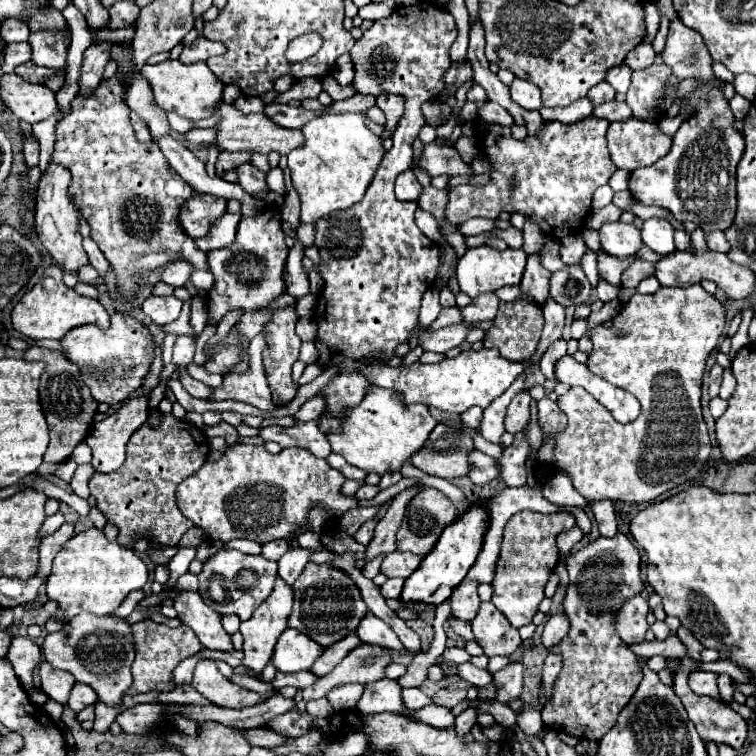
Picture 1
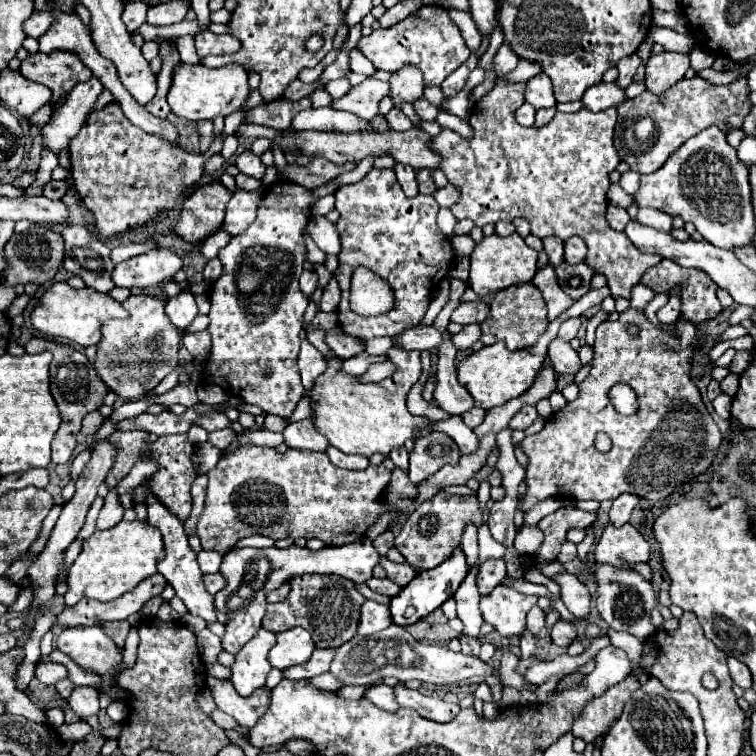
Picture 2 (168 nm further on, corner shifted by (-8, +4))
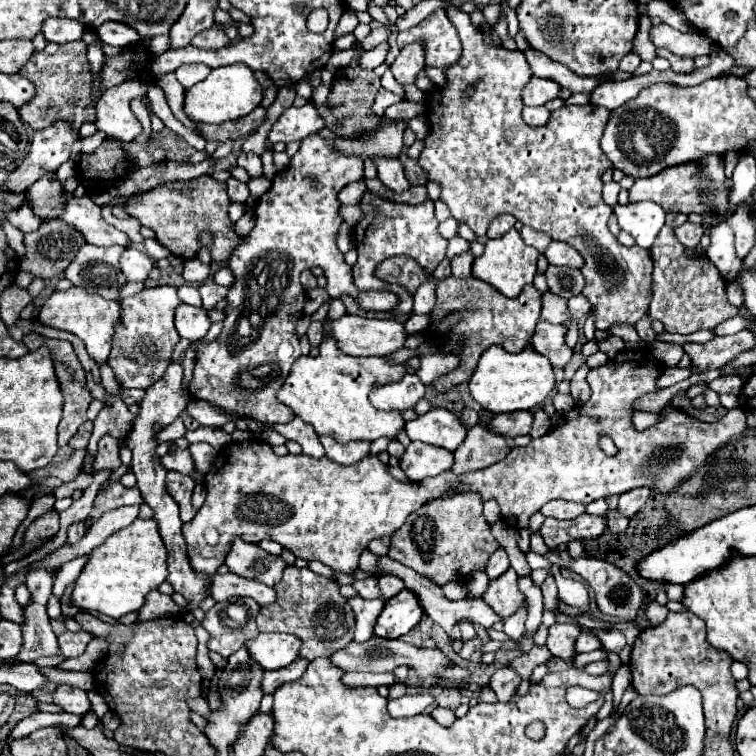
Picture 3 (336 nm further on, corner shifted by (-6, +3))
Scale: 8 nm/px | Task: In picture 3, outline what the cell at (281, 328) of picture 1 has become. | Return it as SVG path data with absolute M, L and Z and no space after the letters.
M310 135L302 141L300 151L292 157L290 165L276 173L270 191L266 191L256 201L256 225L254 229L242 239L238 247L230 253L230 259L226 259L226 267L234 275L234 283L228 289L228 303L224 307L226 319L222 335L218 335L216 341L202 347L196 347L196 367L194 377L190 383L190 395L196 399L206 399L226 411L234 411L240 415L250 415L260 423L276 425L276 423L290 423L294 419L294 413L290 407L284 407L284 403L276 397L278 389L286 381L286 375L290 373L292 363L300 357L300 343L296 337L296 321L302 315L304 303L306 303L306 291L300 285L298 277L304 269L320 267L327 278L326 290L332 299L338 298L344 293L354 297L364 311L382 311L390 313L398 307L398 295L392 291L362 291L356 287L352 277L352 267L344 263L344 255L336 247L336 231L342 223L338 215L338 191L352 183L360 181L364 177L362 161L358 157L346 157L342 153L336 153L332 149L332 141L320 139L318 135Z

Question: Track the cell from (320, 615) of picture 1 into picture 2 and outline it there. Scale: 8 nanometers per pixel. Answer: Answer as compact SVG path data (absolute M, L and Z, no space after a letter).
M300 574L290 580L290 594L284 602L268 604L262 626L270 632L286 632L294 626L302 626L312 634L316 648L338 648L348 642L358 628L360 606L366 598L354 588L354 582L348 582L340 576L320 576L320 574Z

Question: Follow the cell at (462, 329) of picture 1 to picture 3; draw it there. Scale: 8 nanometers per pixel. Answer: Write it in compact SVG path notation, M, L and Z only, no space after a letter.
M344 315L330 323L324 323L324 333L332 333L338 339L340 351L348 355L390 355L404 349L406 331L398 321L364 319L358 315Z

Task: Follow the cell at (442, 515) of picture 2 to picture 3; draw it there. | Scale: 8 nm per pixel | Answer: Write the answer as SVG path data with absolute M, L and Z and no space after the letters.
M460 493L448 499L436 499L410 513L406 523L394 531L388 555L402 565L430 577L434 583L464 581L474 569L484 569L488 557L500 547L492 537L490 525L482 515L482 497L478 493Z

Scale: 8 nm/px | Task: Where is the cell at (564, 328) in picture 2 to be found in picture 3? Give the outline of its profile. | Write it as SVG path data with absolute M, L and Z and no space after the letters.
M576 295L576 297L572 297L568 301L568 311L570 311L570 323L564 323L566 327L578 323L590 311L590 303L588 303L588 299L584 295Z

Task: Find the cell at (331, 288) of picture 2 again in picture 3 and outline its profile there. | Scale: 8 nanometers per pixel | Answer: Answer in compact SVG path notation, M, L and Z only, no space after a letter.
M324 335L318 357L302 355L293 363L290 375L278 391L278 399L282 399L282 403L286 403L304 423L310 423L318 435L328 435L338 443L372 443L380 437L396 441L406 421L398 411L380 411L372 407L368 395L382 381L398 381L402 375L406 375L404 365L390 363L386 357L346 355L338 351L338 343L332 335Z

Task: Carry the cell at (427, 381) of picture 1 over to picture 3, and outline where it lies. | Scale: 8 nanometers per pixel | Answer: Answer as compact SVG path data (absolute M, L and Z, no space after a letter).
M488 347L470 381L468 381L468 387L470 387L470 395L476 403L480 403L486 411L492 411L492 413L510 413L510 411L518 411L518 409L532 409L534 405L540 405L548 393L552 391L556 383L556 377L552 373L552 365L550 361L536 353L532 347L526 347L524 351L520 353L508 353L504 347Z

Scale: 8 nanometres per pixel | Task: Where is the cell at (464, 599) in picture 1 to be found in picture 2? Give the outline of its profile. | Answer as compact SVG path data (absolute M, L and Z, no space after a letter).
M486 560L480 564L478 570L478 588L480 594L488 594L494 586L498 586L502 582L502 578L506 576L506 564L504 560Z

